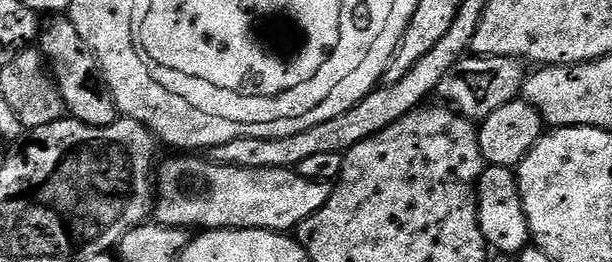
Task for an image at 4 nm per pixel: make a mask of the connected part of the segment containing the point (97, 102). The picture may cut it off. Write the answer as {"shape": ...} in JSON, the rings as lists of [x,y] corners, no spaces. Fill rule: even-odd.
{"shape":[[[56,16],[49,20],[52,21],[49,24],[47,21],[41,29],[38,46],[53,70],[67,113],[86,125],[112,125],[120,113],[113,95],[110,94],[108,83],[105,82],[96,55],[89,50],[85,39],[69,17]]]}

